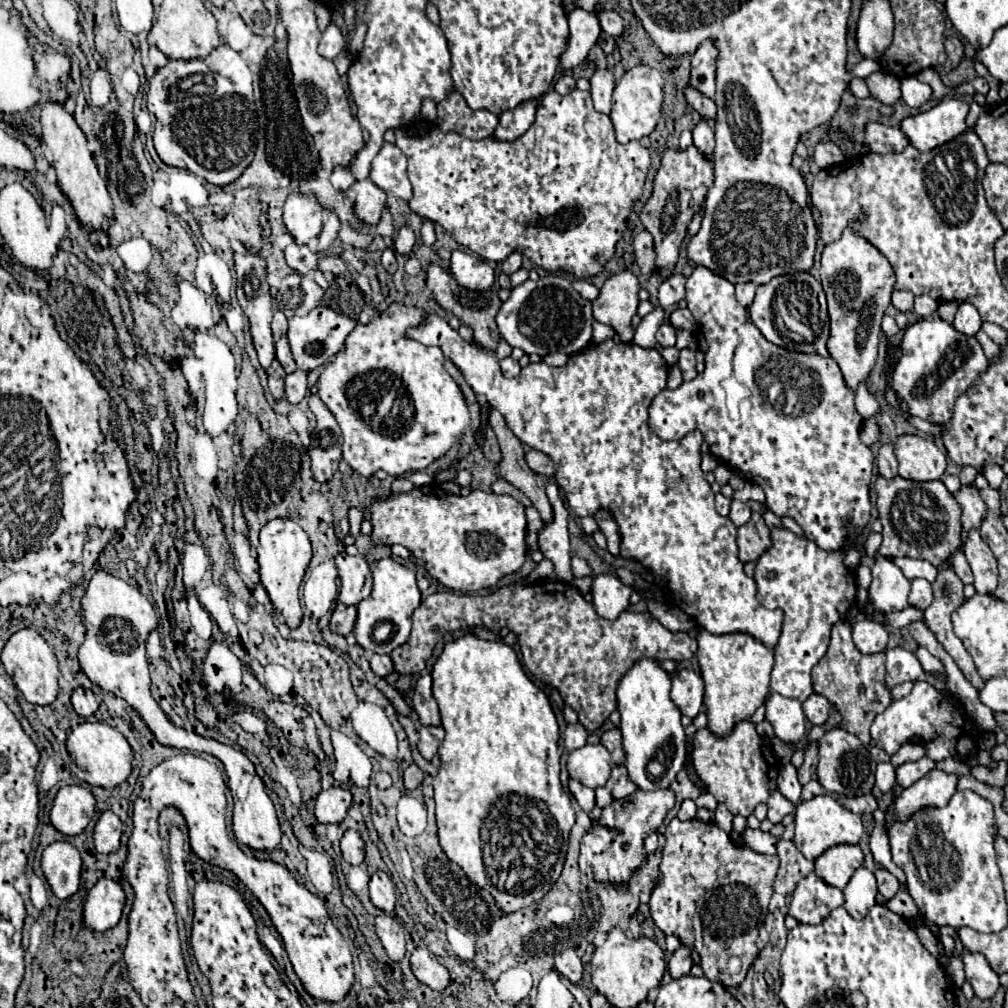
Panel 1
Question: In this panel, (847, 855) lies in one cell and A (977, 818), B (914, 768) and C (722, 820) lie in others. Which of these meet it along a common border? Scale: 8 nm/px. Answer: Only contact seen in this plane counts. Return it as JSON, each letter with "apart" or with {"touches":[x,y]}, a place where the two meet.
{"A":"apart","B":"apart","C":"apart"}

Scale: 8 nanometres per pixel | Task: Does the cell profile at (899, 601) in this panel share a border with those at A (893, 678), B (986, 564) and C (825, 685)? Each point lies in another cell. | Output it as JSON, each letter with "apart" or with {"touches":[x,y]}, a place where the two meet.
{"A":"apart","B":"apart","C":"apart"}

